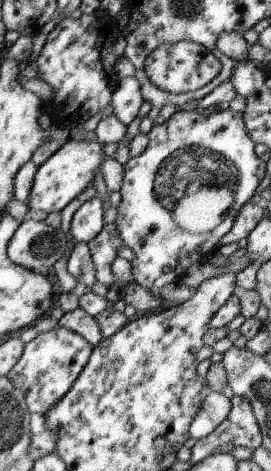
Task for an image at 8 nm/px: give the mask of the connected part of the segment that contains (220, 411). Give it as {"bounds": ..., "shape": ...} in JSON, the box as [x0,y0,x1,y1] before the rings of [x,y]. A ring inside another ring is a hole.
{"bounds":[190,391,232,441],"shape":[[[210,391],[191,423],[190,436],[197,441],[209,436],[227,418],[231,407],[232,402],[222,392]]]}

